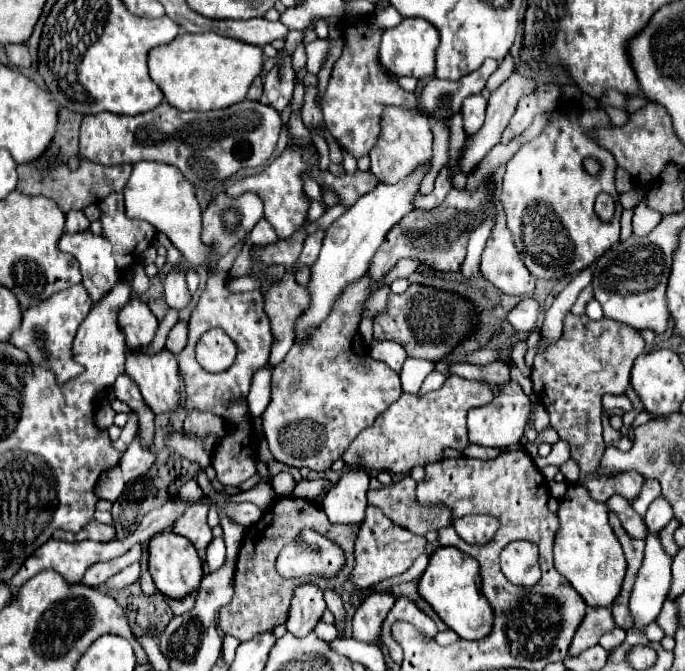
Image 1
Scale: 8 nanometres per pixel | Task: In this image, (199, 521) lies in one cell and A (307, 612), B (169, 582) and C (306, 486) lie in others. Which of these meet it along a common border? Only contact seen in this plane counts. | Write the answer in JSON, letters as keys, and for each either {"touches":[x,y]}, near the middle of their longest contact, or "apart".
{"A":"apart","B":{"touches":[186,538]},"C":"apart"}

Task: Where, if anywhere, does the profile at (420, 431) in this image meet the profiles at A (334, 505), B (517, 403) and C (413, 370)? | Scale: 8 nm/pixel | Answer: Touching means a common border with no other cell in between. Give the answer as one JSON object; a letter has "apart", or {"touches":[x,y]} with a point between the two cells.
{"A":{"touches":[359,466]},"B":{"touches":[469,410]},"C":{"touches":[410,393]}}

